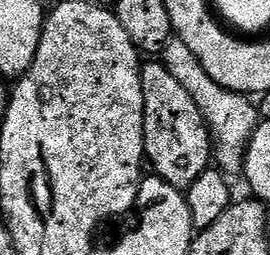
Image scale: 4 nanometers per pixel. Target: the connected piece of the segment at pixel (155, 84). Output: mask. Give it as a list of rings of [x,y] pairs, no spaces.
[[[160,62],[142,63],[143,110],[145,111],[145,158],[152,171],[171,186],[187,190],[211,164],[211,137],[199,106]]]

